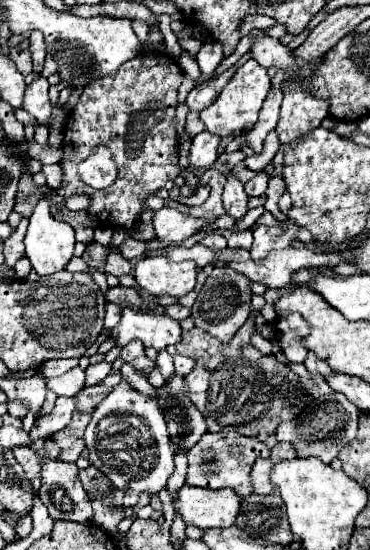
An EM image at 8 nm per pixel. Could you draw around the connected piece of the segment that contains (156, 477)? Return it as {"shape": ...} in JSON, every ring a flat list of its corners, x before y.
{"shape":[[125,379,95,409,85,429,85,441,91,465,105,473,117,489,125,489,129,495,139,497,147,493,155,497,173,473,173,445,159,409,159,397,145,397,133,391]]}

